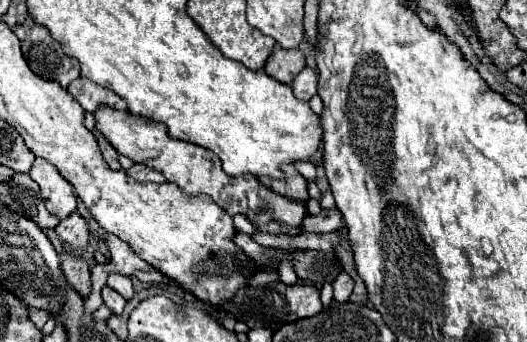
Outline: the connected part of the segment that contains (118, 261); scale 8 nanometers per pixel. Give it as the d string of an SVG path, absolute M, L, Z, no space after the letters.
M105 234L105 244L111 252L111 272L135 276L141 282L169 282L159 270L151 268L151 264L143 262L135 252L131 252L131 246L119 240L115 234Z

